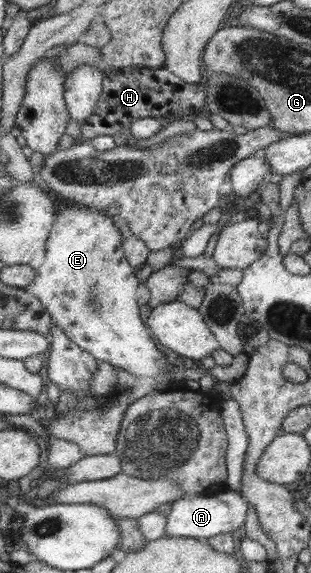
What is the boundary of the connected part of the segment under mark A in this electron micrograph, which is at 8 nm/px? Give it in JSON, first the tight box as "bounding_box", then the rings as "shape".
{"bounding_box":[165,488,250,538],"shape":[[[230,488],[220,494],[182,496],[172,504],[172,511],[167,516],[165,534],[167,537],[212,538],[219,534],[233,533],[244,526],[250,503]]]}

